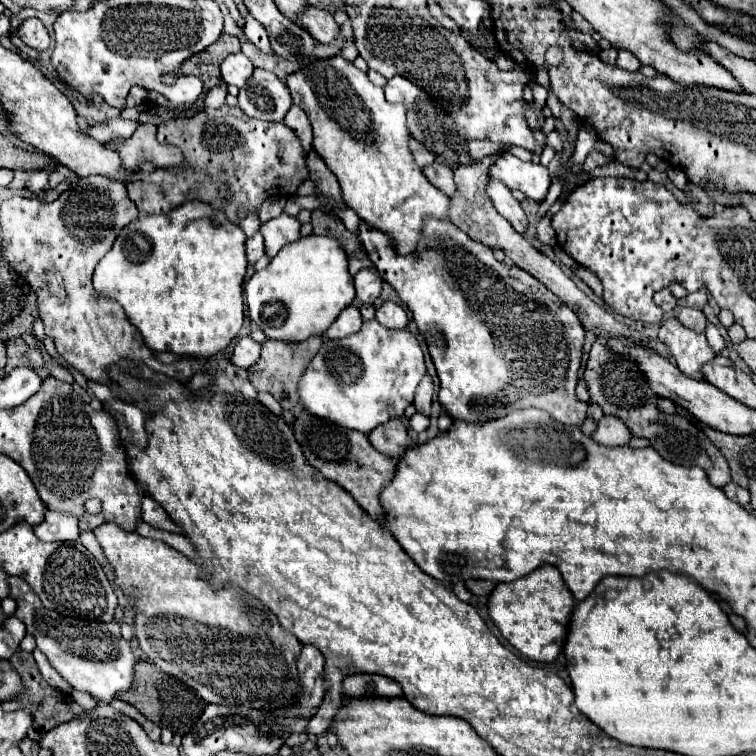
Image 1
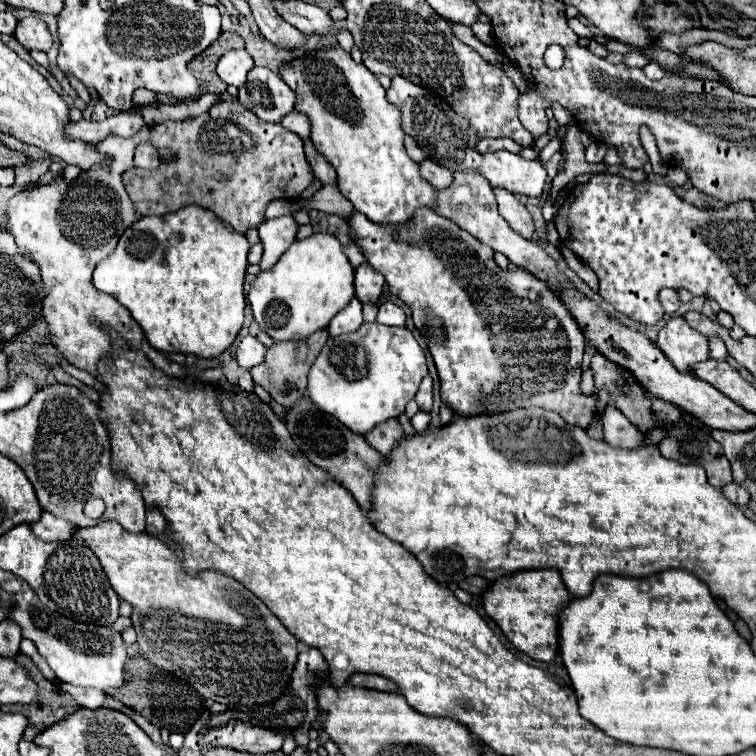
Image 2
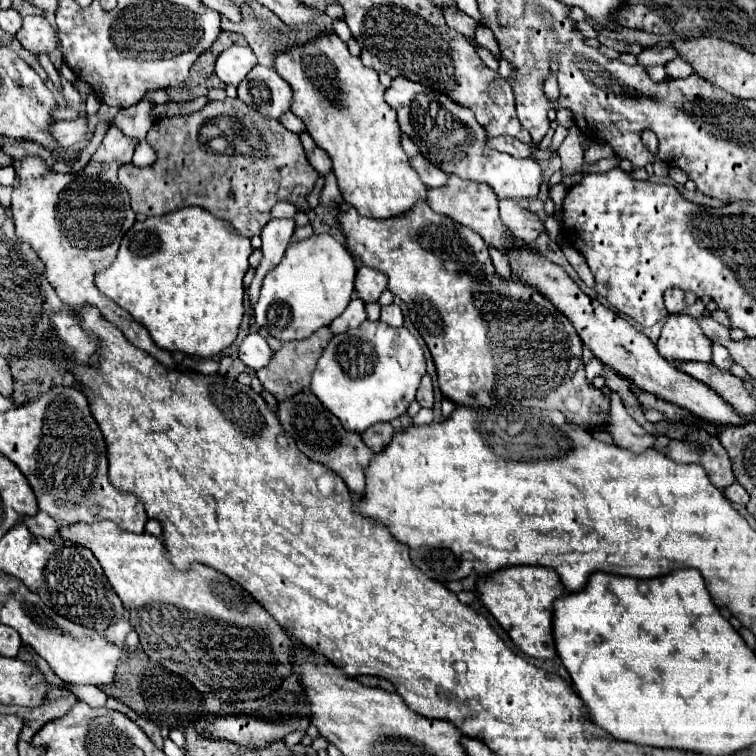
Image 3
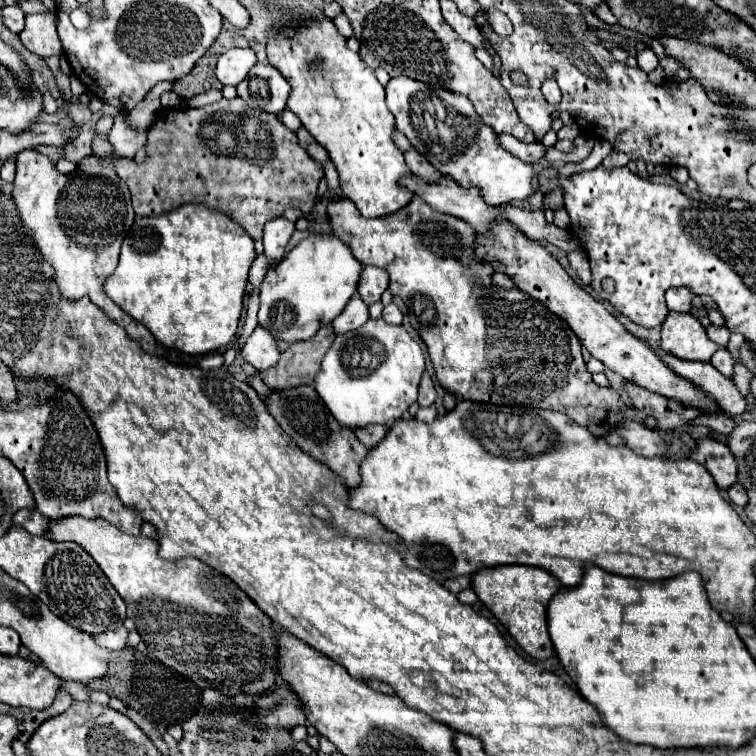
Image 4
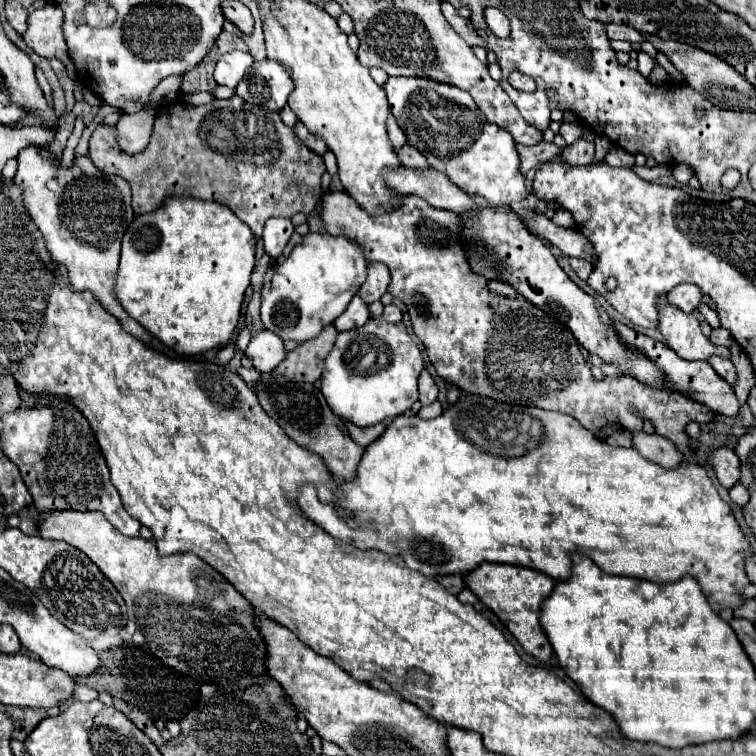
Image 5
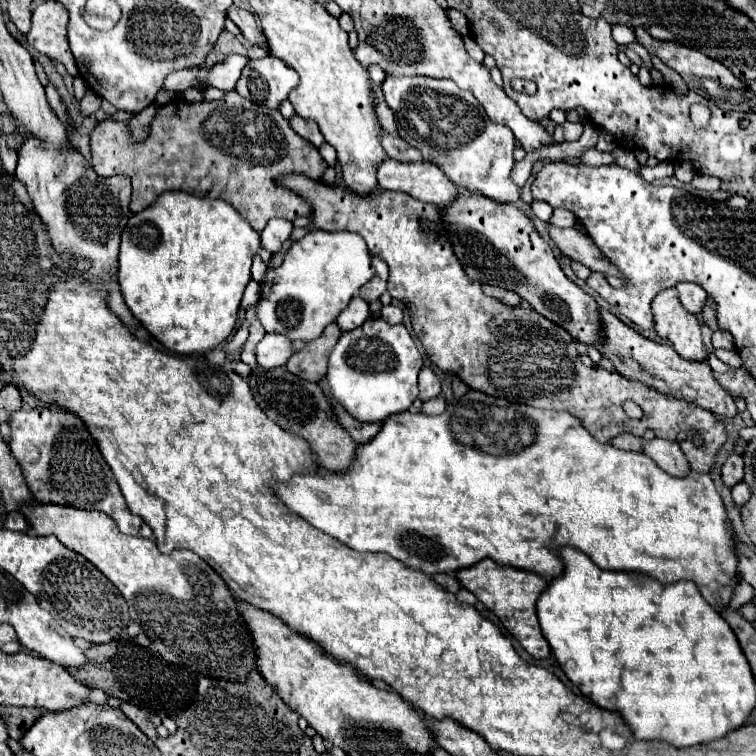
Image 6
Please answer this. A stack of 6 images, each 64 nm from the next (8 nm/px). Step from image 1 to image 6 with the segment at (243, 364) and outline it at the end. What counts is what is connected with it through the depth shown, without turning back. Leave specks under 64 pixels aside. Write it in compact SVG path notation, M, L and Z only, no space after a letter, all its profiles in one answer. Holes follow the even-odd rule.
M266 334L256 346L258 364L264 368L284 366L292 354L294 354L292 340L284 338L282 334Z

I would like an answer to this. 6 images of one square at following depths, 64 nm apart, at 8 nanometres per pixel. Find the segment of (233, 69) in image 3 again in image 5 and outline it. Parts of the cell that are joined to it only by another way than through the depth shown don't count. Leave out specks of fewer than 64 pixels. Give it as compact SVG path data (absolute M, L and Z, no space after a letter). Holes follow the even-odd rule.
M228 52L224 54L214 70L214 80L218 86L226 86L226 88L236 88L236 84L242 80L244 72L252 66L254 58L248 52Z

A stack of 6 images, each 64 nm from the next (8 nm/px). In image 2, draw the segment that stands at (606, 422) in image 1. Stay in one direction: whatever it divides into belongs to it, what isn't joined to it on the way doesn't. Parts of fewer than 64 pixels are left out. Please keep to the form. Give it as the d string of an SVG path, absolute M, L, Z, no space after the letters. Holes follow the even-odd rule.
M608 404L608 408L604 410L602 426L606 442L616 448L634 450L640 448L646 440L646 434L642 434L614 404Z

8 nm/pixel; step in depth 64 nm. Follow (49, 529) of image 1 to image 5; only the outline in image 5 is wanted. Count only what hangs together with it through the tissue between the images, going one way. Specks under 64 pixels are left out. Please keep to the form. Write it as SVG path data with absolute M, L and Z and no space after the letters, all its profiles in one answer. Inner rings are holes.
M24 508L22 512L10 516L8 524L10 524L10 526L16 526L16 528L20 528L24 534L32 536L32 534L36 534L36 518L38 518L36 508Z

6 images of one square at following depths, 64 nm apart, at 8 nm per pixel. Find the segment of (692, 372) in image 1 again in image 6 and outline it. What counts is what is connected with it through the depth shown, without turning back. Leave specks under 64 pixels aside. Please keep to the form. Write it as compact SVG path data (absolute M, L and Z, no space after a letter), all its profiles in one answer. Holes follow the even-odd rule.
M666 288L652 300L654 330L662 340L668 340L674 350L688 360L706 360L700 324L678 300L676 288ZM716 350L714 354L720 360L724 360L724 364L728 364L728 366L742 366L742 360L740 360L740 356L734 350Z

